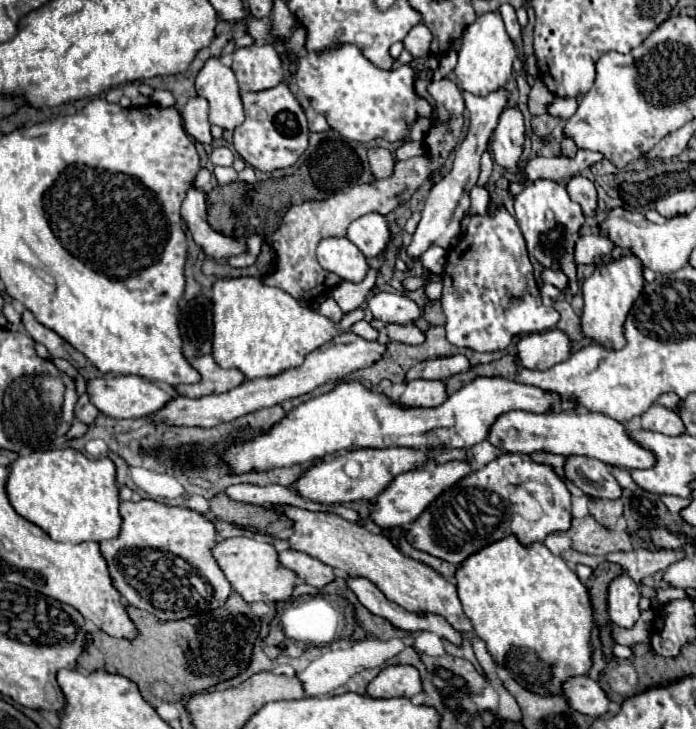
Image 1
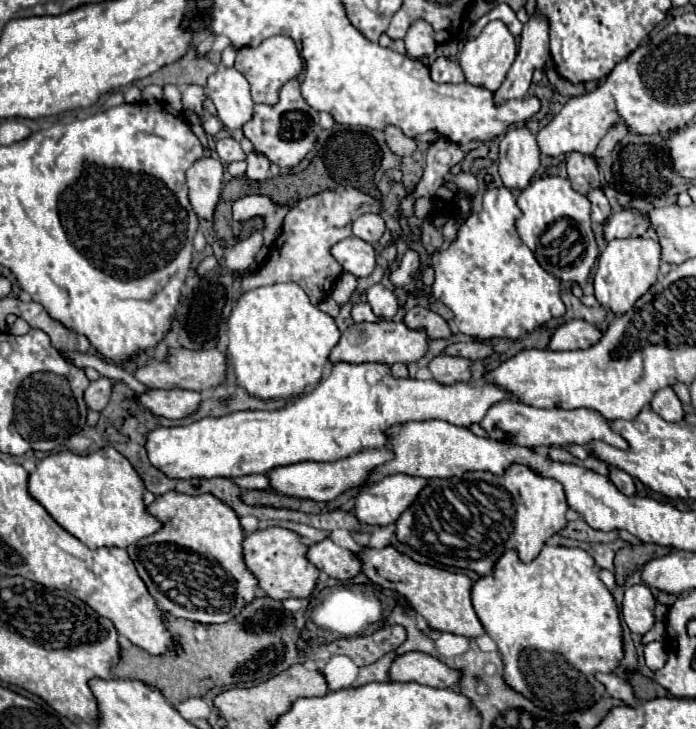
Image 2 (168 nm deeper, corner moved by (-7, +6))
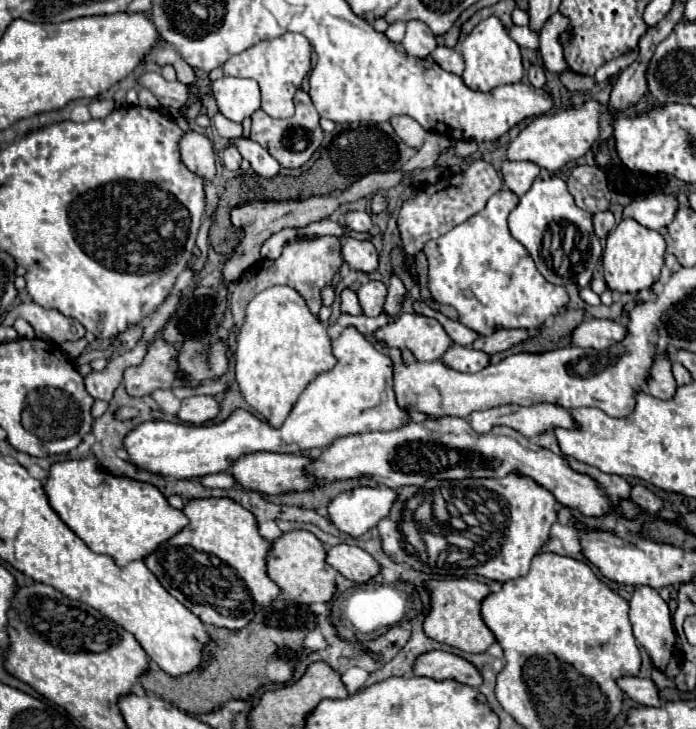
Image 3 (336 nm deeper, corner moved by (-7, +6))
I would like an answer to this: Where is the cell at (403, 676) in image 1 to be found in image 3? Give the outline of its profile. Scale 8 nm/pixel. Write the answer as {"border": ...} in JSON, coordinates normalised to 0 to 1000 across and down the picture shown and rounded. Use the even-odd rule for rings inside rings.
{"border":[[[612,894],[606,900],[601,900],[598,911],[595,911],[595,925],[601,927],[615,927],[624,933],[641,933],[641,930],[652,930],[664,938],[672,938],[678,944],[687,944],[693,938],[693,927],[684,919],[684,914],[678,914],[672,905],[647,897],[647,894]]]}

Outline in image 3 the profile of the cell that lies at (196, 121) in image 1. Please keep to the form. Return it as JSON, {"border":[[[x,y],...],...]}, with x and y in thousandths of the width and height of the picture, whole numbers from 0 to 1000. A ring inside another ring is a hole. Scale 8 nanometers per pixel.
{"border":[[[207,99],[198,107],[198,118],[216,123],[233,148],[259,148],[270,140],[270,123],[261,112],[236,110],[227,99]]]}

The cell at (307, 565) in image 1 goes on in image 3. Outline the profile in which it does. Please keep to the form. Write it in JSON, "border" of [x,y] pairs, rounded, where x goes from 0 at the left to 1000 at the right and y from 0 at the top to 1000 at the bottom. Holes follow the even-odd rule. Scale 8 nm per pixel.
{"border":[[[489,746],[471,754],[471,774],[506,798],[523,801],[546,785],[546,774],[520,752]]]}

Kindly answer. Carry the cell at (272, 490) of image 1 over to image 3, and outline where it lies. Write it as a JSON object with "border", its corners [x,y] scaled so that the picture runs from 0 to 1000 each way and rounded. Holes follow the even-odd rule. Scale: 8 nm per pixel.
{"border":[[[325,647],[290,653],[284,661],[287,661],[290,667],[296,667],[296,669],[333,669],[333,667],[339,667],[339,661],[333,658],[333,653],[325,650]]]}

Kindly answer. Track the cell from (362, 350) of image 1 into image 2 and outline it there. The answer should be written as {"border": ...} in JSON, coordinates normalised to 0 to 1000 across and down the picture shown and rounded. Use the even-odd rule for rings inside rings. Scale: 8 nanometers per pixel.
{"border":[[[546,439],[540,444],[506,444],[497,455],[491,455],[489,469],[477,477],[471,494],[477,499],[483,497],[546,497],[546,499],[566,499],[566,497],[595,497],[609,488],[615,477],[615,461],[601,453],[589,453],[580,447],[580,442],[566,439]]]}

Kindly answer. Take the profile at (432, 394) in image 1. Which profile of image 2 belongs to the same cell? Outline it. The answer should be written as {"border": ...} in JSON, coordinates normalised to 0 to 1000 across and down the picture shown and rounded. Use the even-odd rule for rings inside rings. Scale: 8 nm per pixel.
{"border":[[[626,488],[615,508],[621,510],[621,519],[632,527],[658,527],[658,524],[675,524],[675,494],[670,491],[652,491],[652,488]]]}

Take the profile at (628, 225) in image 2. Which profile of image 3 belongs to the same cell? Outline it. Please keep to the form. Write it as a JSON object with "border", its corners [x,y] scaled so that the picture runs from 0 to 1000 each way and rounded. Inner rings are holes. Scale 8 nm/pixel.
{"border":[[[943,266],[925,274],[911,274],[897,285],[897,299],[911,299],[928,313],[948,316],[966,305],[977,277],[968,266]]]}

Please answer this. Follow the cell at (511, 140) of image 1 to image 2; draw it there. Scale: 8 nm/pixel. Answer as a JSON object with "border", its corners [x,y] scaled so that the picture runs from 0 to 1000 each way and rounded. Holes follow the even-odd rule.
{"border":[[[739,176],[718,189],[718,244],[727,258],[750,261],[776,228],[770,187],[756,176]]]}

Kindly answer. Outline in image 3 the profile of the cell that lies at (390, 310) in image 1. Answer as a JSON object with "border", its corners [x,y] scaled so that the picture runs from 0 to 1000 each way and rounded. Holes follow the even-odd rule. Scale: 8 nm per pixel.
{"border":[[[532,384],[514,395],[514,412],[526,433],[543,433],[552,425],[555,392],[546,384]]]}

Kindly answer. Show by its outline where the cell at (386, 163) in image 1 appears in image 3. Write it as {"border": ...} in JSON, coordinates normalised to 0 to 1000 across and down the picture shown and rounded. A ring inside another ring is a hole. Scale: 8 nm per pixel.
{"border":[[[569,159],[560,165],[563,176],[569,178],[569,184],[592,203],[603,203],[606,195],[609,195],[609,184],[612,178],[595,165],[595,162],[586,162],[586,159]]]}

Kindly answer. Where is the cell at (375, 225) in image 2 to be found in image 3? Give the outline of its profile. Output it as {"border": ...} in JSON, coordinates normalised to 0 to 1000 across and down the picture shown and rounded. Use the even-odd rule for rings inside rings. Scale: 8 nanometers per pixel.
{"border":[[[500,291],[497,294],[497,310],[509,318],[529,318],[534,313],[534,302],[532,302],[532,294],[529,291]]]}

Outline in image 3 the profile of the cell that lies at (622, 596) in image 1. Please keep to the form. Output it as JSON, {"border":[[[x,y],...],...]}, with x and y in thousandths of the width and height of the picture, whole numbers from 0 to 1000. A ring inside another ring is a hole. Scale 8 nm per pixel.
{"border":[[[917,804],[905,823],[905,853],[917,883],[934,897],[940,914],[954,919],[966,903],[971,870],[960,829],[934,804]]]}

